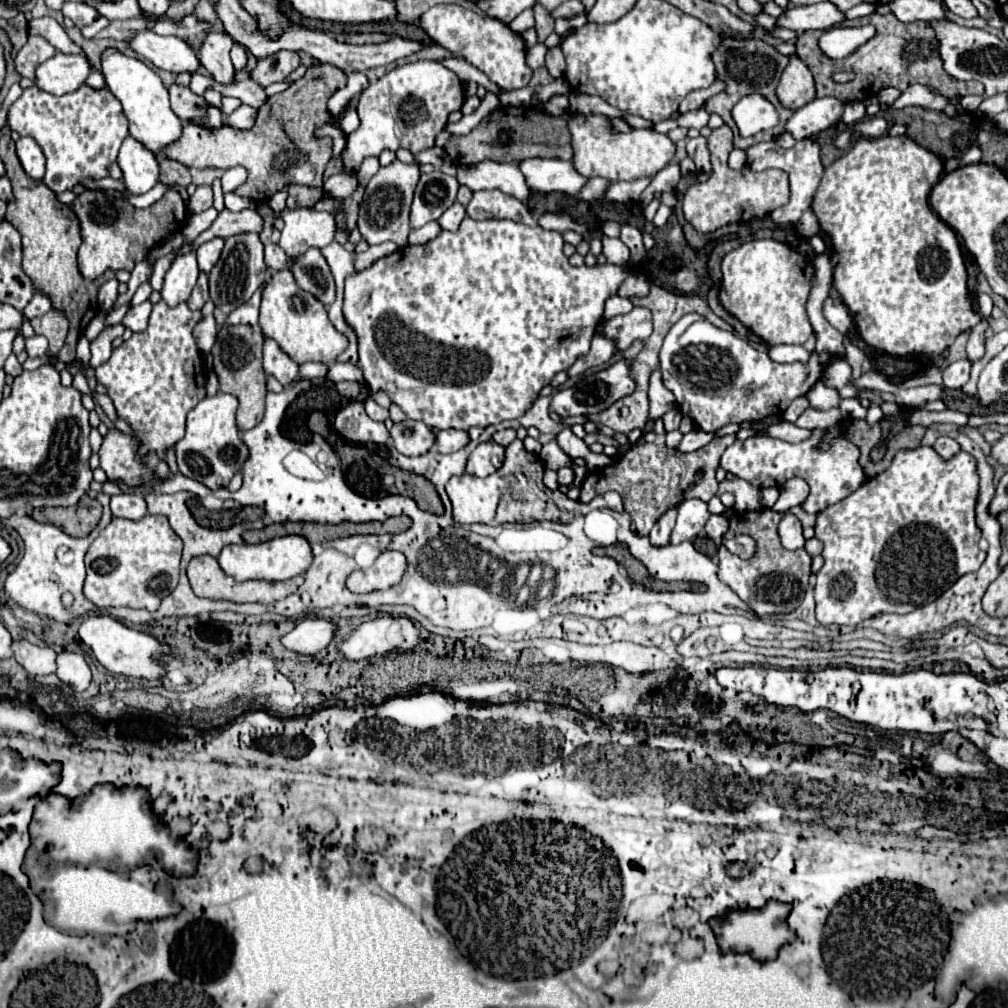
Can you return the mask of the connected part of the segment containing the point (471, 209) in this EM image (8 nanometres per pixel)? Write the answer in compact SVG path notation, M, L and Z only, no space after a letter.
M501 190L473 192L473 198L467 204L467 216L475 218L475 220L509 218L513 222L523 222L527 226L537 226L537 220L529 212L529 208L521 200L509 196Z

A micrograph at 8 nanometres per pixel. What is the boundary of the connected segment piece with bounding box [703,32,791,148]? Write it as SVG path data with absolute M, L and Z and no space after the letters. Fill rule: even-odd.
M719 32L719 48L713 52L713 62L715 62L715 78L725 82L725 90L711 96L709 100L705 100L703 104L703 110L707 110L707 114L719 114L723 118L723 122L735 132L735 138L733 138L733 144L735 148L747 148L755 142L763 142L763 140L775 140L779 134L781 134L781 128L783 124L787 122L787 118L791 116L791 112L787 112L779 100L777 100L777 94L775 94L775 88L779 84L779 78L785 70L785 66L789 64L789 56L781 54L773 44L757 38L757 36L745 36L745 38L735 38L733 34L729 32ZM749 94L761 94L763 98L767 98L779 112L779 126L773 126L771 130L767 132L759 132L755 134L753 138L749 140L743 140L739 134L737 134L737 128L735 128L735 122L731 120L731 108L733 104L739 102L739 98L743 96L749 96Z

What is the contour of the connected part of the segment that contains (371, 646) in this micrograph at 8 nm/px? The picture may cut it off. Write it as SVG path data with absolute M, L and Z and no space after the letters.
M381 616L363 622L339 650L347 660L365 660L391 650L413 650L417 644L419 634L409 618Z

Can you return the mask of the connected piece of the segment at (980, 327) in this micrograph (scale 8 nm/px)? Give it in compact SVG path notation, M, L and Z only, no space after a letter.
M981 318L981 322L977 326L973 326L969 330L969 342L967 342L967 358L971 362L979 360L985 352L985 332L989 328L989 322L987 318Z

